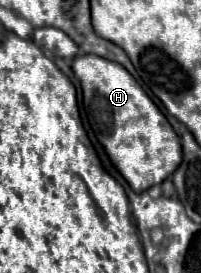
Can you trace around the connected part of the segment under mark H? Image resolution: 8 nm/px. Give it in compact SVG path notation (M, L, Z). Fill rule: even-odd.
M78 54L72 70L82 86L88 122L130 188L134 192L144 192L154 184L162 184L182 160L178 136L166 116L148 98L132 74L128 74L116 62L94 54Z

